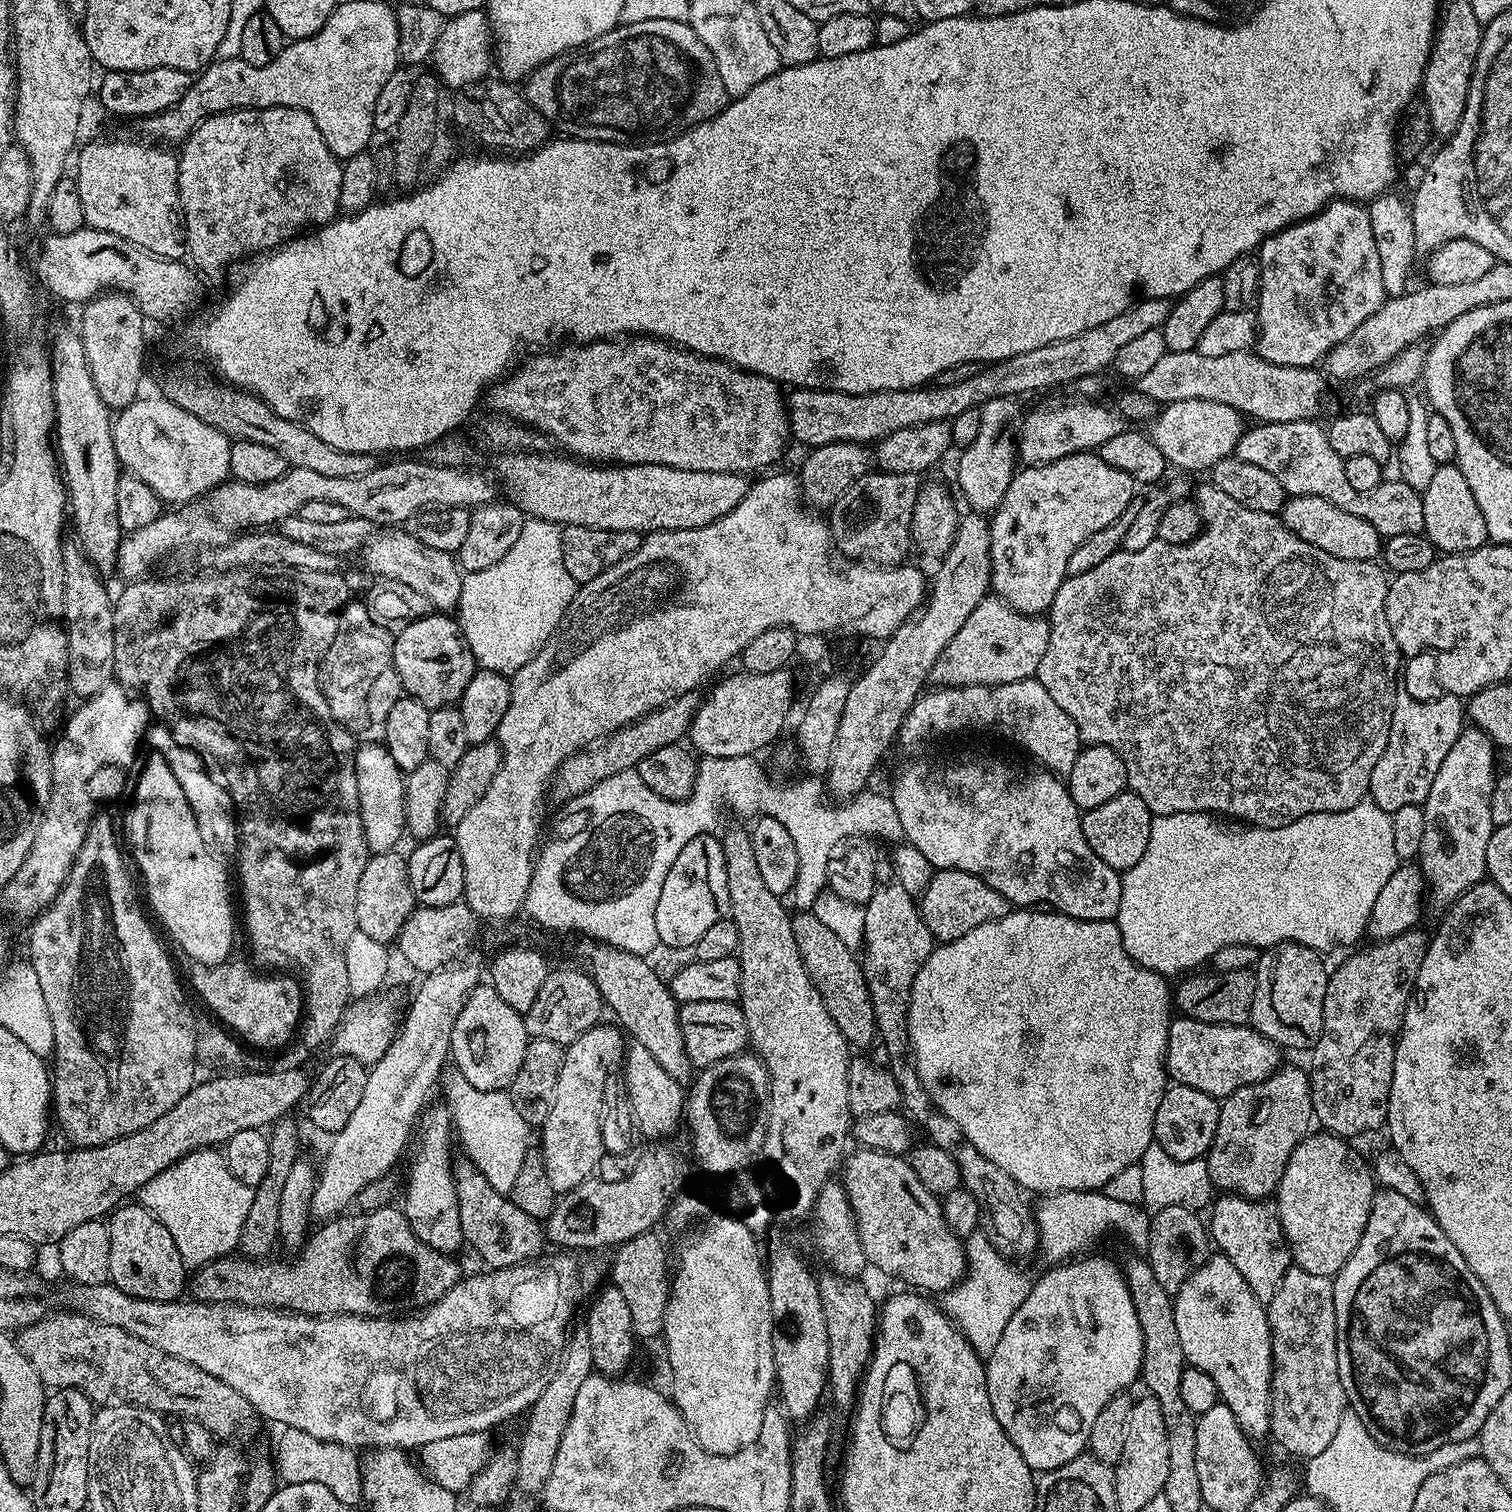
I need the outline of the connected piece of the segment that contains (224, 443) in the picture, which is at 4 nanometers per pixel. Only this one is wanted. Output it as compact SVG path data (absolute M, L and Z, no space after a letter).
M163 395L146 396L119 409L112 421L114 450L121 469L146 482L146 486L150 486L150 490L154 490L160 501L168 506L188 506L199 496L207 497L212 489L229 479L232 440L222 430L203 424L194 414L182 410L182 406L169 402Z

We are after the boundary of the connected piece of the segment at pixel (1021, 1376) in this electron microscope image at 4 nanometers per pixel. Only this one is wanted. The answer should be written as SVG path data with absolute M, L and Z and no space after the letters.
M1088 1256L1073 1259L1071 1262L1060 1262L1052 1268L1040 1281L1033 1283L1026 1294L1026 1302L1014 1310L1014 1318L1006 1322L1006 1330L1002 1334L1002 1339L998 1341L998 1346L986 1357L986 1390L990 1394L990 1406L994 1406L994 1418L1006 1430L1006 1438L1018 1446L1018 1454L1030 1466L1033 1473L1043 1474L1054 1470L1058 1466L1066 1466L1074 1458L1078 1458L1088 1447L1090 1430L1094 1422L1098 1419L1098 1414L1106 1402L1110 1402L1112 1396L1119 1396L1132 1383L1137 1383L1140 1376L1140 1367L1142 1366L1142 1354L1144 1353L1144 1343L1142 1342L1142 1326L1138 1326L1138 1314L1134 1310L1132 1295L1128 1289L1128 1283L1124 1280L1124 1274L1121 1265L1115 1264L1112 1260L1107 1260L1104 1256Z

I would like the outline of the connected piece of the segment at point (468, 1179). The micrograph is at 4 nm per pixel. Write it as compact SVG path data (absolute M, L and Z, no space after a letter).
M467 1158L457 1159L452 1166L452 1177L456 1180L458 1194L458 1214L462 1218L462 1234L465 1241L482 1259L489 1269L509 1268L522 1264L541 1255L545 1247L546 1237L541 1221L530 1218L514 1206L514 1202L505 1193L494 1190L490 1182L486 1182L486 1174L478 1170Z

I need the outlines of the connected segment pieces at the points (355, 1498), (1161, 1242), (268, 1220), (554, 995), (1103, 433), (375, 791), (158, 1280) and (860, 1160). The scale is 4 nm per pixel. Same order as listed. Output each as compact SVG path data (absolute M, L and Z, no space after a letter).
M293 1428L285 1429L282 1434L278 1444L276 1468L279 1477L285 1483L319 1482L346 1505L358 1506L363 1501L361 1461L353 1449L338 1443L313 1438L306 1431Z
M1166 1206L1166 1210L1151 1217L1148 1225L1146 1259L1154 1270L1154 1278L1169 1294L1175 1294L1189 1274L1210 1255L1210 1233L1205 1221L1196 1216L1199 1215L1191 1208Z
M292 1118L277 1120L271 1125L268 1136L268 1165L262 1182L254 1185L252 1193L254 1202L250 1202L250 1214L246 1214L246 1222L242 1225L239 1251L248 1258L264 1258L269 1255L272 1247L277 1247L280 1239L278 1230L278 1209L282 1203L282 1190L290 1175L294 1162L301 1155L300 1128Z
M577 968L549 971L546 982L542 982L542 990L538 990L538 998L534 998L534 1006L530 1006L530 1010L523 1013L524 1025L531 1039L549 1040L567 1046L573 1044L582 1034L586 1034L586 1030L601 1023L600 1011L605 1011L605 1002L600 997L598 986L592 981L591 975Z
M1075 399L1064 400L1061 404L1044 404L1021 419L1018 433L1018 460L1021 465L1049 464L1075 452L1098 450L1103 444L1110 442L1114 434L1125 432L1124 417L1109 405L1108 409L1104 404L1096 404L1100 402Z
M364 742L356 749L356 773L358 774L358 798L364 837L369 853L390 852L397 847L400 835L405 835L404 782L405 773L390 758L387 748L380 742Z
M128 1202L107 1217L110 1234L109 1281L126 1294L143 1300L180 1300L186 1292L186 1269L170 1230L139 1202Z
M855 1149L855 1153L845 1159L842 1183L851 1204L852 1216L856 1220L859 1241L869 1265L890 1276L898 1276L909 1287L930 1294L942 1294L953 1287L967 1273L965 1245L946 1226L944 1210L936 1197L919 1181L905 1157L891 1152Z

